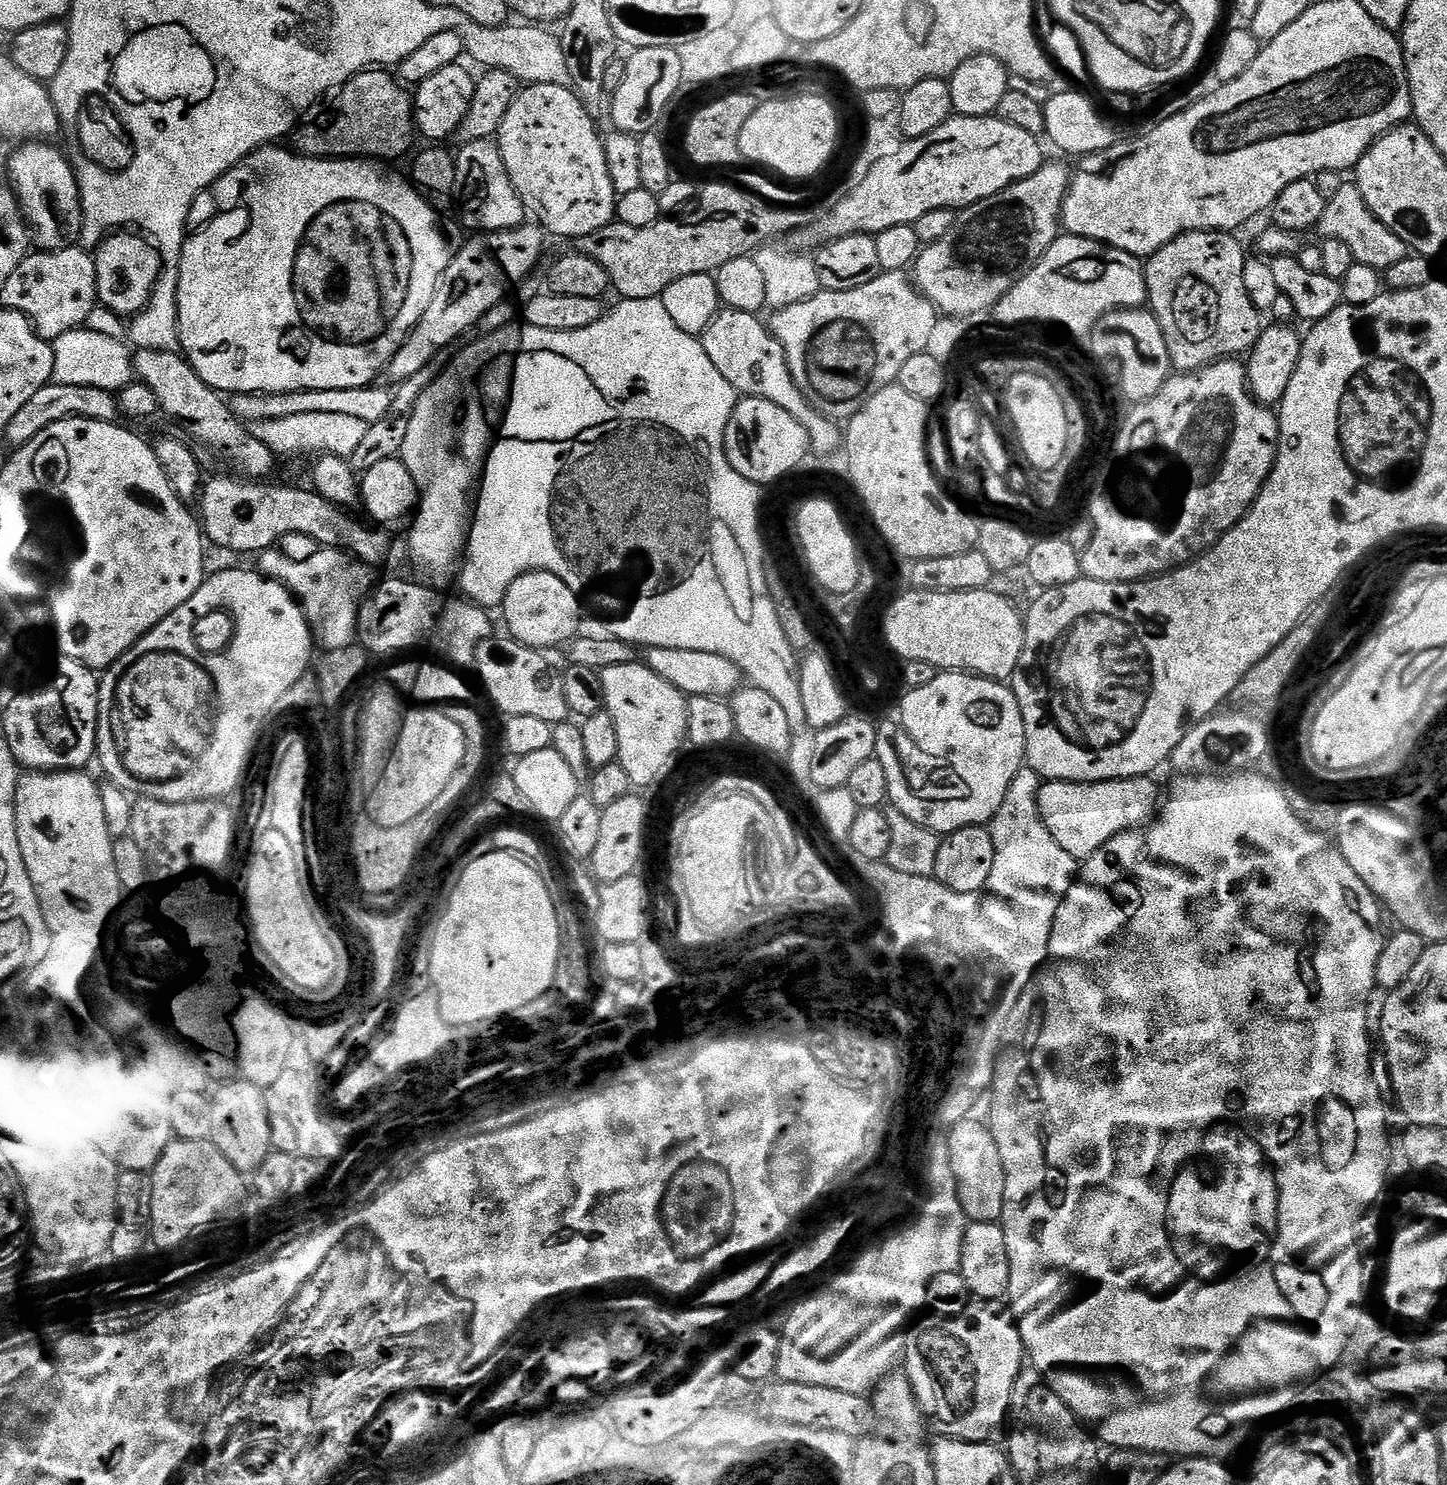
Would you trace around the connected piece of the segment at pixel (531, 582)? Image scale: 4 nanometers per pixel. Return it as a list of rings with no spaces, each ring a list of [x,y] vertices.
[[[527,572],[515,580],[510,590],[506,590],[502,613],[512,631],[509,632],[511,639],[537,650],[549,650],[576,639],[581,631],[580,604],[581,597],[576,596],[562,578],[549,572]]]

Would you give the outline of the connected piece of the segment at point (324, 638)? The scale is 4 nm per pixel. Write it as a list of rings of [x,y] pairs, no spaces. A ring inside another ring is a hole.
[[[274,547],[259,553],[258,560],[259,571],[286,585],[300,601],[315,643],[319,647],[321,644],[321,649],[333,652],[339,648],[353,647],[358,636],[360,606],[374,584],[374,579],[368,573],[371,572],[369,565],[338,548],[320,548],[314,558],[306,558],[306,562],[294,562],[286,558],[279,547]]]

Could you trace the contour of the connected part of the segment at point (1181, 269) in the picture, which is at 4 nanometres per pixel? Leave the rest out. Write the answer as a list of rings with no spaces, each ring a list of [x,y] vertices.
[[[1187,232],[1147,257],[1144,264],[1147,303],[1162,326],[1177,373],[1197,372],[1218,360],[1247,354],[1260,337],[1262,313],[1246,298],[1242,283],[1246,253],[1234,237],[1232,232]]]

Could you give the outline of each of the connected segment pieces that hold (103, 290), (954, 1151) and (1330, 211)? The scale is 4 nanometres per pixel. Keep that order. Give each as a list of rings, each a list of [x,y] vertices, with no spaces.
[[[116,232],[108,237],[96,248],[96,291],[99,303],[122,316],[135,316],[148,304],[152,290],[159,280],[162,271],[162,261],[159,251],[153,243],[145,237],[138,237],[131,232]]]
[[[965,1118],[951,1125],[946,1136],[950,1166],[958,1186],[958,1198],[962,1202],[965,1217],[971,1223],[997,1223],[1002,1214],[1006,1194],[1006,1174],[1002,1168],[1002,1154],[998,1154],[998,1142],[994,1142],[992,1130],[983,1119]]]
[[[1344,182],[1338,194],[1330,198],[1324,205],[1324,213],[1318,225],[1318,232],[1324,240],[1337,240],[1350,249],[1350,254],[1358,264],[1365,264],[1371,268],[1385,269],[1394,266],[1394,262],[1402,262],[1410,254],[1409,246],[1390,230],[1366,206],[1358,186],[1354,182]]]

